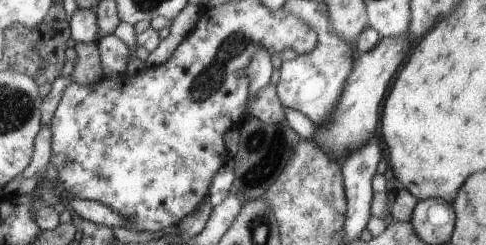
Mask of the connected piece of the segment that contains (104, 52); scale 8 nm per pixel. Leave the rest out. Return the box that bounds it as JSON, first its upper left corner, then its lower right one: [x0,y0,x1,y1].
[96,34,132,78]

